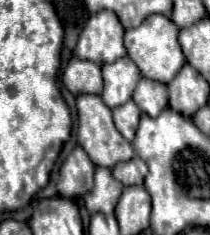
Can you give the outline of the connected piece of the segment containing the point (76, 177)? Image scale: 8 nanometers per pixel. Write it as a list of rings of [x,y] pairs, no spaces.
[[[80,145],[72,149],[72,153],[66,157],[64,165],[60,167],[60,181],[58,181],[58,193],[62,197],[78,197],[84,195],[94,187],[94,163],[82,151]]]

